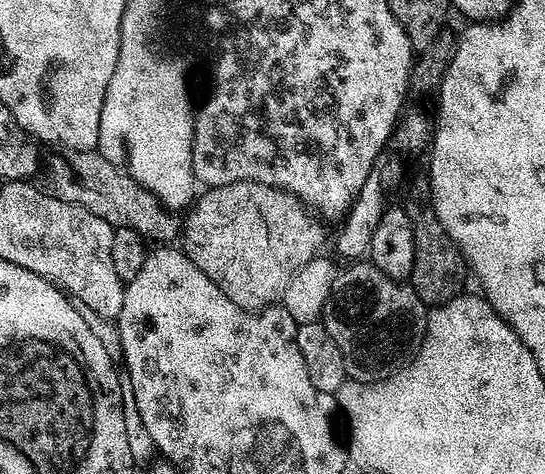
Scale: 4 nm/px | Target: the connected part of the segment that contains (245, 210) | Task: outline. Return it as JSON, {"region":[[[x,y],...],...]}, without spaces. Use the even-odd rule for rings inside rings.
{"region":[[[253,180],[217,184],[202,192],[187,209],[188,217],[182,220],[184,255],[241,310],[267,310],[283,301],[291,280],[318,252],[316,247],[320,244],[320,228],[315,224],[317,221],[310,215],[309,209],[301,204],[298,197],[272,184],[259,184]]]}

